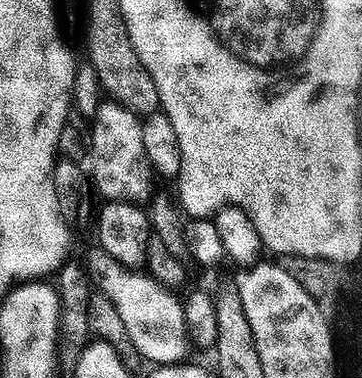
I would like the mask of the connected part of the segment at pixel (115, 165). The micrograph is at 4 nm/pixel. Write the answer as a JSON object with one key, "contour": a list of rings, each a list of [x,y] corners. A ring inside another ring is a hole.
{"contour":[[[112,100],[104,101],[98,106],[96,113],[93,115],[91,122],[91,138],[87,140],[87,155],[85,158],[87,174],[96,190],[103,196],[102,199],[113,202],[131,202],[134,204],[144,203],[151,192],[150,171],[144,162],[142,152],[142,128],[138,115],[133,114],[125,106],[121,106]]]}

